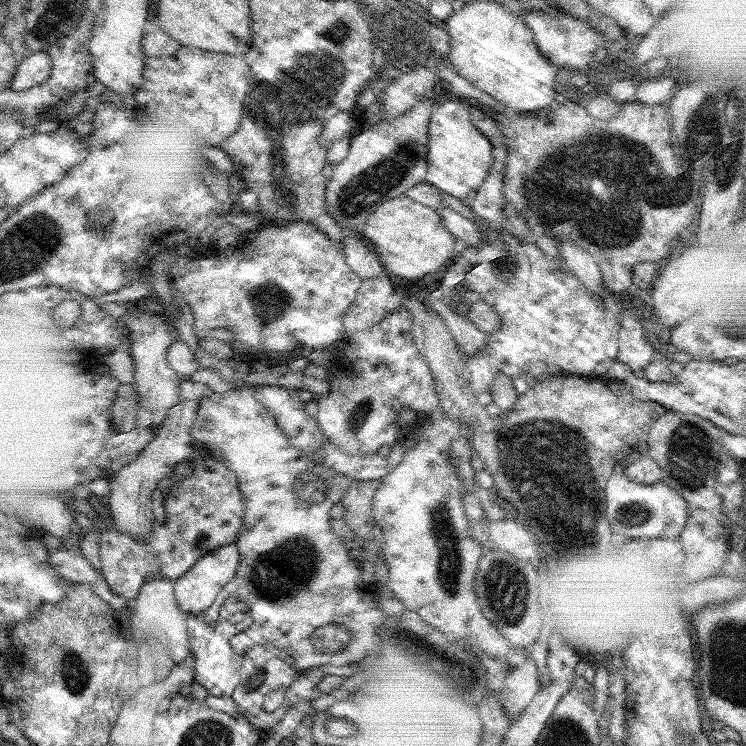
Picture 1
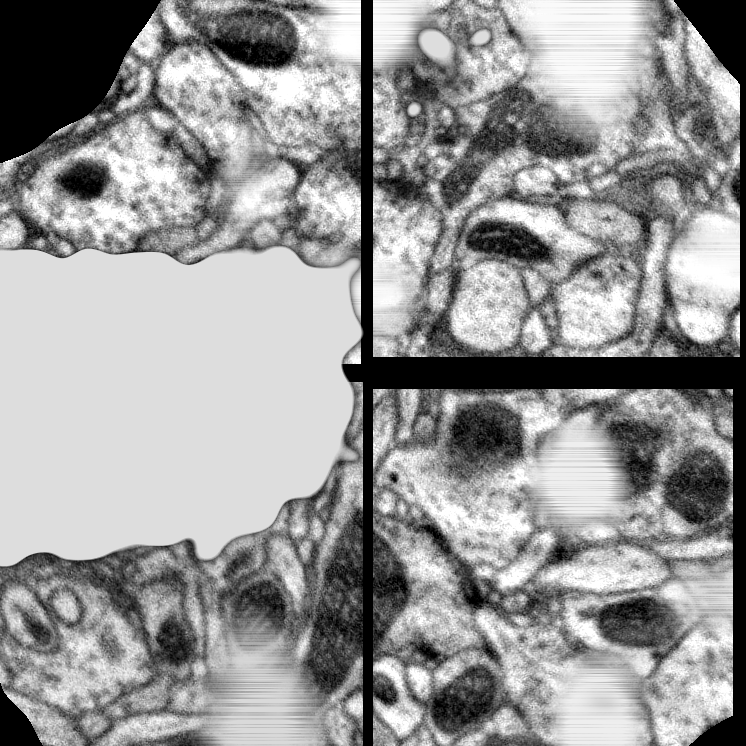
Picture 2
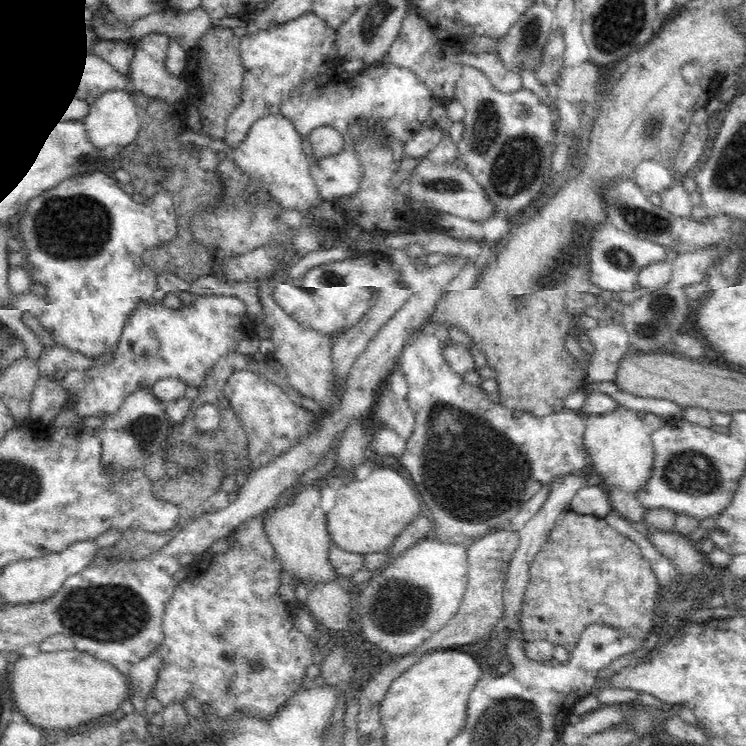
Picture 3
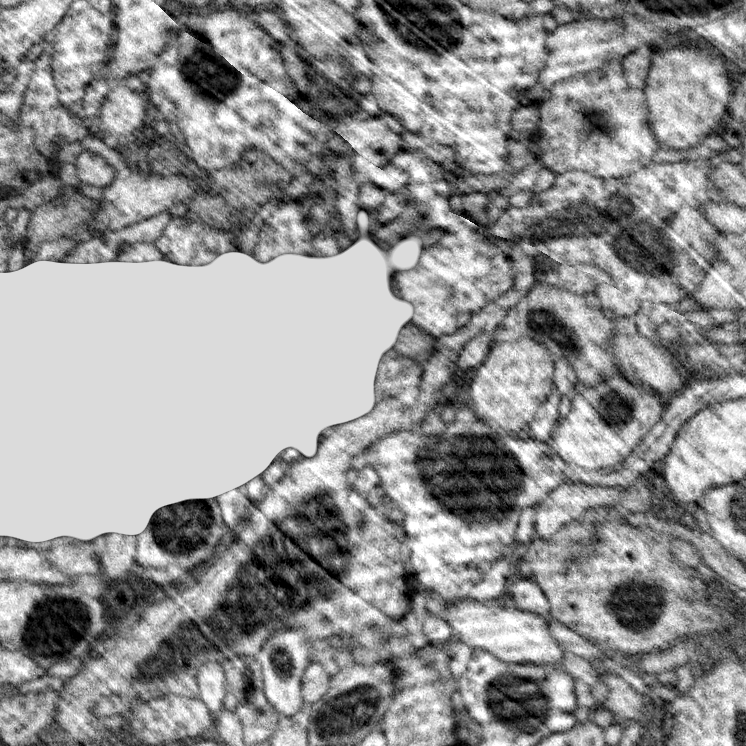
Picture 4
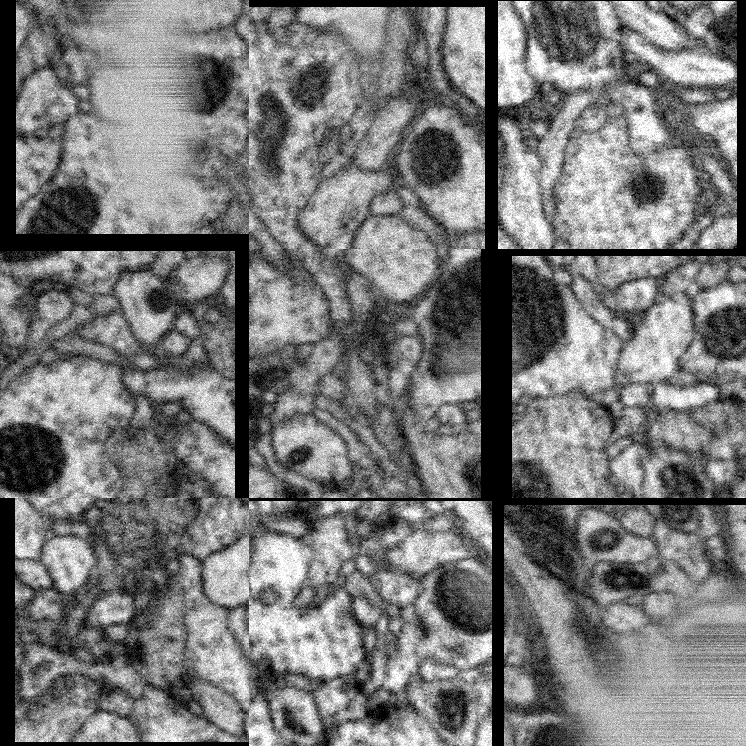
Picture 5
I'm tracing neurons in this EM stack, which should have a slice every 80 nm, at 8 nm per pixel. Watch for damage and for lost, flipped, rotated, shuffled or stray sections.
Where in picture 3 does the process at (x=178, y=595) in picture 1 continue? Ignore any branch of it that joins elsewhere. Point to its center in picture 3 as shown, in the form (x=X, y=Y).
(x=271, y=150)

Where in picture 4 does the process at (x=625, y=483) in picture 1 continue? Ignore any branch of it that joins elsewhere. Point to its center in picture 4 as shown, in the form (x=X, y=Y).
(x=284, y=660)

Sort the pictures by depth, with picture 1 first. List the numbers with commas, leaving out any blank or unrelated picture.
1, 2, 4, 5, 3

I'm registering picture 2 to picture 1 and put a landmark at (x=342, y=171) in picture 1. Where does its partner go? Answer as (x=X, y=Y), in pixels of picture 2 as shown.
(x=511, y=209)

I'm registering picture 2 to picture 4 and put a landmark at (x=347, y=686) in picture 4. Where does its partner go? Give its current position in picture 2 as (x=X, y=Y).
(x=446, y=677)

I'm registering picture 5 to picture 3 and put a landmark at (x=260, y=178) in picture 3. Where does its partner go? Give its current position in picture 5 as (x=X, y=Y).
(x=235, y=544)

